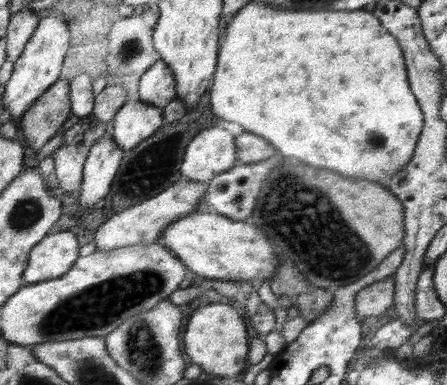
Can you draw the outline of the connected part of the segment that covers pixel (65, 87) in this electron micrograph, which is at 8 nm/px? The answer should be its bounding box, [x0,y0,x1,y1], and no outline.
[22,80,73,153]

